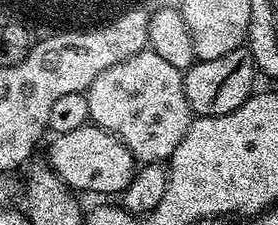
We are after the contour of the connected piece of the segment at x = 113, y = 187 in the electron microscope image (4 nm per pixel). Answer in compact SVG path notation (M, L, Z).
M86 124L75 128L75 132L63 132L52 139L49 146L47 161L54 172L69 185L74 192L86 190L89 194L117 194L120 195L131 184L135 173L135 159L123 143L111 132L107 132L101 126Z

